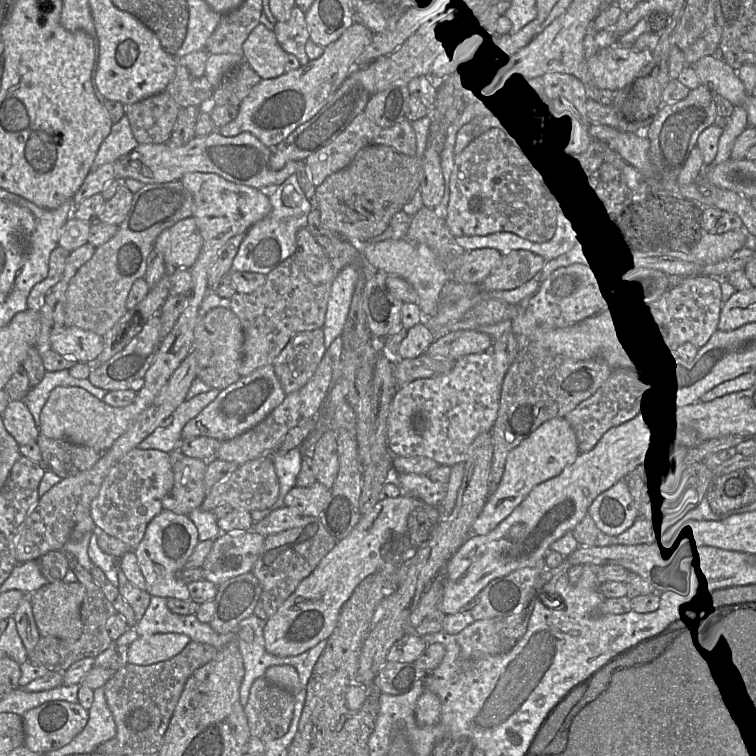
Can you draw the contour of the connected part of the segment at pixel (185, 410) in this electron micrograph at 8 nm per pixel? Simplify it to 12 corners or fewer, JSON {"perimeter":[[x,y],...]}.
{"perimeter":[[219,393],[185,400],[138,448],[179,449],[184,426]]}

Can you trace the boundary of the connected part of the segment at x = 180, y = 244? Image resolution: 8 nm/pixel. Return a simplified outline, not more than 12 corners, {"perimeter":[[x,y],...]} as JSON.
{"perimeter":[[193,217],[177,222],[154,248],[169,269],[190,269],[203,246]]}

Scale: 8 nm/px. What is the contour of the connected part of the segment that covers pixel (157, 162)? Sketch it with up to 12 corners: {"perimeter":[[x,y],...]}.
{"perimeter":[[249,132],[139,144],[114,163],[146,185],[214,173],[269,197],[295,174],[269,168]]}

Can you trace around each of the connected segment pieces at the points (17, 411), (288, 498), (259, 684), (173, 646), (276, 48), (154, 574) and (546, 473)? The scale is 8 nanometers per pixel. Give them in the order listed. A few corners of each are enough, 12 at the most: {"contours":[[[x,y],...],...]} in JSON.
{"contours":[[[10,400],[1,418],[20,446],[37,441],[40,426],[23,401]],[[315,482],[294,486],[284,506],[303,517],[319,517],[331,489]],[[257,678],[244,706],[251,737],[284,736],[294,693]],[[181,633],[139,636],[128,663],[151,665],[173,658],[191,638]],[[258,24],[243,57],[261,79],[286,72],[287,53],[274,31]],[[162,510],[135,548],[151,596],[190,600],[177,578],[199,543],[188,515]],[[564,417],[509,453],[472,524],[488,534],[579,454]]]}

